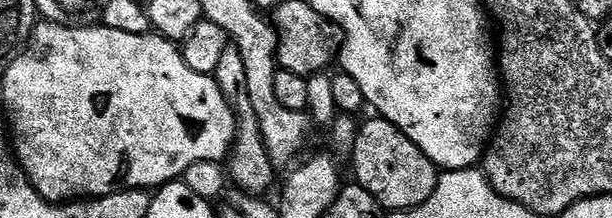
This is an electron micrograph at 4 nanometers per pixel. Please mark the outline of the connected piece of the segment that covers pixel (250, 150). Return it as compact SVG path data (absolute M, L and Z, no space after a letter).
M228 44L213 75L235 110L236 134L235 144L229 154L229 162L231 161L230 176L232 178L235 176L234 184L247 193L266 194L265 191L270 187L271 180L274 179L275 172L277 172L277 166L269 155L267 144L263 142L263 128L260 125L256 108L253 107L252 97L249 95L245 63L236 44Z

